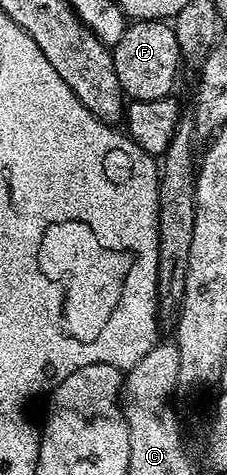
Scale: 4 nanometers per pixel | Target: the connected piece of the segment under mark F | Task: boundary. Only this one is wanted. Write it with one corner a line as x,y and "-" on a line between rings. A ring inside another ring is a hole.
134,20
127,25
126,31
116,45
112,47
114,55
114,71
116,80
120,80
120,88
127,99
135,102
160,100
171,97
170,89
178,78
178,62
183,61
180,44
176,44
176,32
173,25
166,20

